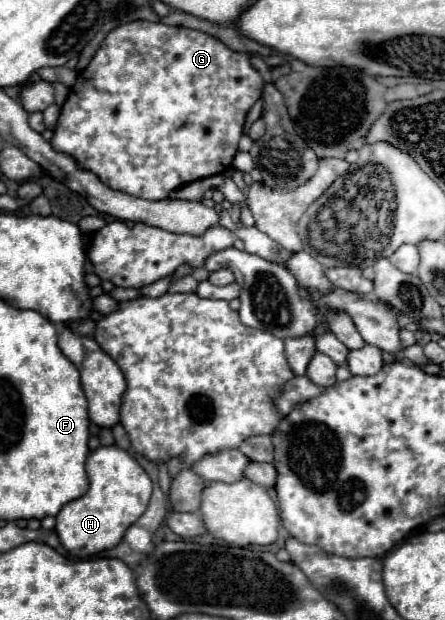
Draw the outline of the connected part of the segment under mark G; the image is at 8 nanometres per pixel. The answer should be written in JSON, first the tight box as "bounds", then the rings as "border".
{"bounds":[50,22,264,200],"border":[[[154,22],[122,24],[106,36],[106,40],[102,42],[98,52],[94,54],[88,68],[78,74],[78,80],[72,86],[68,100],[64,102],[64,116],[60,114],[60,120],[54,128],[54,136],[52,136],[50,144],[60,152],[72,154],[82,168],[92,170],[110,188],[126,192],[130,196],[146,198],[146,200],[162,200],[162,198],[168,198],[168,192],[182,188],[190,182],[196,182],[200,178],[220,174],[232,164],[232,158],[238,150],[238,140],[242,136],[242,126],[244,126],[246,114],[254,106],[254,102],[260,98],[262,82],[264,82],[262,76],[250,66],[248,54],[234,52],[234,50],[226,48],[220,40],[216,40],[204,32],[190,30],[190,28],[174,28],[174,26],[166,26],[162,22],[160,24],[154,24]]]}

